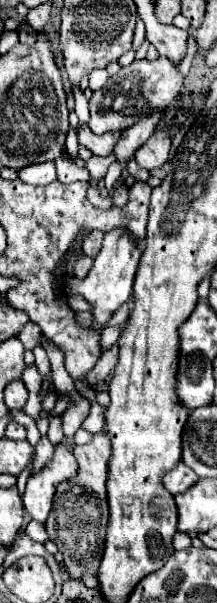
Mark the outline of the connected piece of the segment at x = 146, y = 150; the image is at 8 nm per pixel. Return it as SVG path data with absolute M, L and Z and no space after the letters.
M154 131L154 135L136 151L136 163L142 169L158 169L168 161L170 155L170 135L166 131Z

